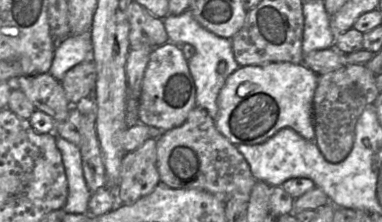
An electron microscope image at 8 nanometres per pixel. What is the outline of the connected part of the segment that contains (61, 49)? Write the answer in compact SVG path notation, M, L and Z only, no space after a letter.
M91 31L67 36L56 45L48 74L61 81L69 69L91 57L92 49Z

